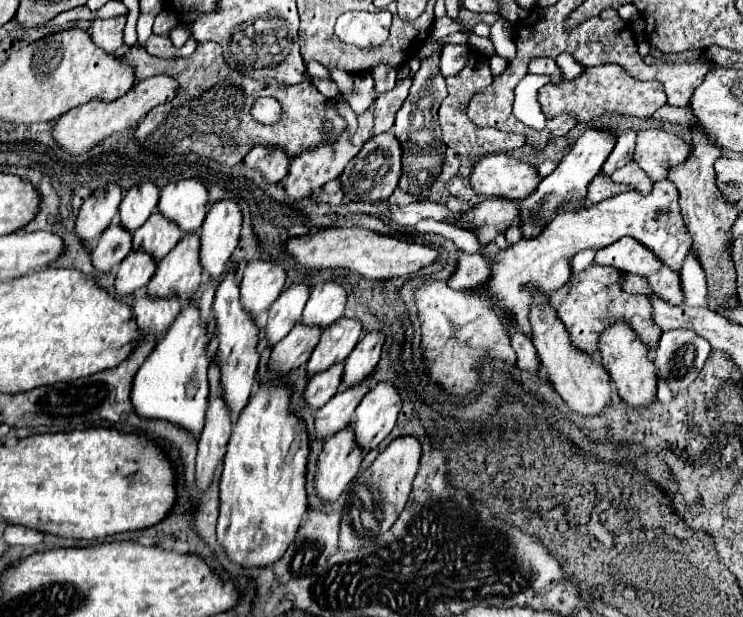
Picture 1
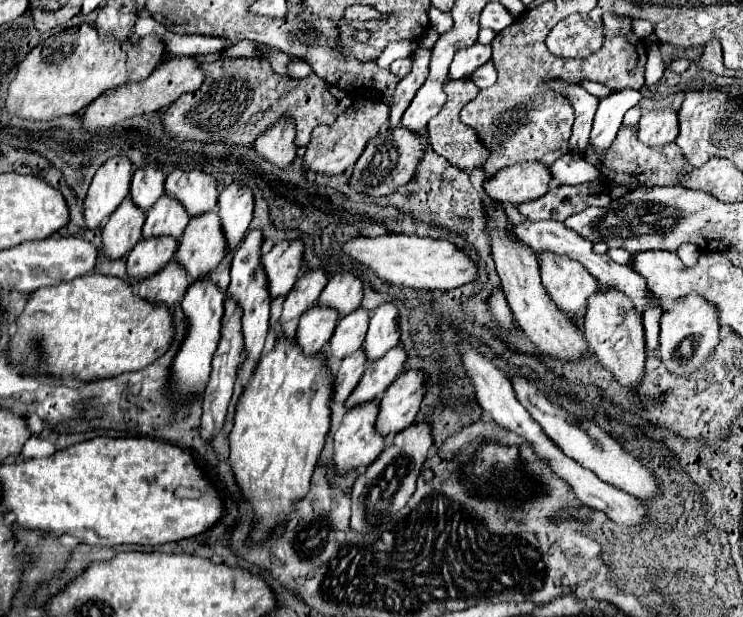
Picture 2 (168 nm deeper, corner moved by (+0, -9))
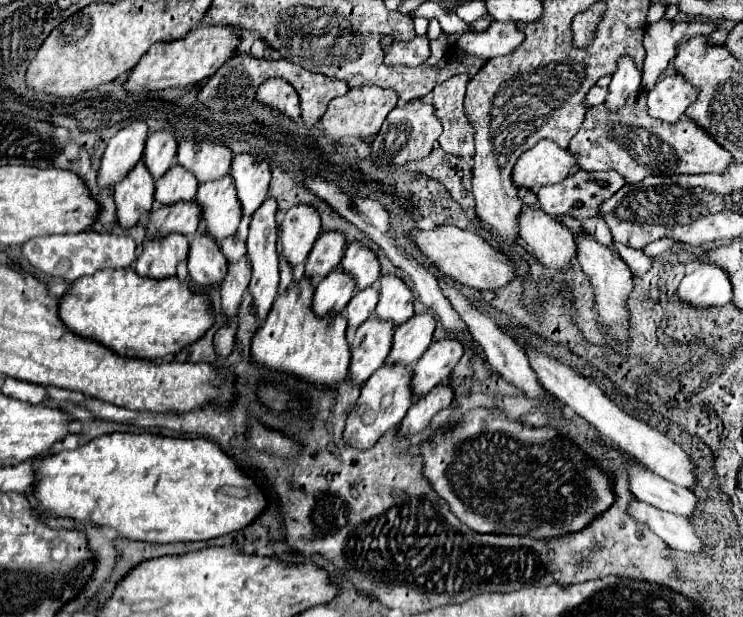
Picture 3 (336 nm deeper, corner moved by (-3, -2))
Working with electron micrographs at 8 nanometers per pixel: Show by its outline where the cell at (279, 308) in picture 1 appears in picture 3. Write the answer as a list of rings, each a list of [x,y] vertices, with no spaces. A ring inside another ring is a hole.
[[[339,230],[321,232],[315,240],[313,250],[309,252],[307,264],[305,264],[305,276],[309,276],[313,282],[319,282],[327,276],[327,272],[335,270],[339,266],[339,260],[345,254],[345,234]]]

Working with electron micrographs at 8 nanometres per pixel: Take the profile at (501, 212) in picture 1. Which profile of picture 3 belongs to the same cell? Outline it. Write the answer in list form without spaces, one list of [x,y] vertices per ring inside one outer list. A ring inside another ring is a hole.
[[[577,170],[575,174],[567,176],[567,180],[563,180],[561,184],[551,184],[551,186],[539,188],[537,190],[539,208],[551,216],[575,216],[577,220],[587,222],[589,218],[593,218],[599,212],[599,204],[603,204],[603,200],[611,198],[623,184],[625,184],[623,176],[615,170],[607,170],[607,172]]]

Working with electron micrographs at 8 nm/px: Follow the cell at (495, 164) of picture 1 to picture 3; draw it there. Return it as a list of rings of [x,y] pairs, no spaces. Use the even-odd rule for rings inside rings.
[[[539,140],[531,150],[523,152],[513,168],[513,182],[519,188],[539,190],[547,184],[565,180],[577,166],[575,154],[551,140]]]

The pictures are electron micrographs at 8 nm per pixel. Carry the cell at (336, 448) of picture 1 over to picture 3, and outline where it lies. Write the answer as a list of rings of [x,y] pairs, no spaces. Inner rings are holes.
[[[383,364],[375,376],[371,376],[363,388],[357,404],[349,412],[347,426],[343,440],[359,450],[371,448],[385,430],[391,430],[401,424],[407,408],[413,404],[413,392],[411,392],[411,368],[403,368],[403,364]]]

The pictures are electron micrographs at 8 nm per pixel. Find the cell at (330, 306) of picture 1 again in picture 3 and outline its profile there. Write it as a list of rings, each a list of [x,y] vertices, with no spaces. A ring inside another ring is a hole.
[[[351,242],[347,246],[347,252],[339,268],[357,280],[357,290],[369,288],[375,280],[381,278],[381,266],[379,266],[377,254],[361,242]]]

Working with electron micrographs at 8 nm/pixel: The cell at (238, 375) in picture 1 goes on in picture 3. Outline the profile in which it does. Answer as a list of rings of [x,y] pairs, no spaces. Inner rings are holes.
[[[267,198],[255,212],[251,226],[249,226],[249,236],[247,236],[247,256],[253,266],[253,276],[249,282],[249,292],[253,296],[255,312],[259,320],[265,320],[265,316],[271,310],[271,304],[277,296],[277,284],[279,284],[279,256],[277,256],[277,222],[275,222],[275,212],[277,212],[277,200]]]

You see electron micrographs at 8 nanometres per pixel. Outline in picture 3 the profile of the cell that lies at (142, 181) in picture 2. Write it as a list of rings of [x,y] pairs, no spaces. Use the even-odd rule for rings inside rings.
[[[165,128],[165,130],[149,134],[143,158],[155,180],[159,180],[173,166],[175,156],[177,156],[175,130]]]

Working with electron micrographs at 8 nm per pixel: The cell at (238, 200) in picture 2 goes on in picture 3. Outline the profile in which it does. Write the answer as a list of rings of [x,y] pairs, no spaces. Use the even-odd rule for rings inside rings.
[[[237,154],[233,158],[231,176],[235,180],[237,196],[243,206],[243,216],[251,216],[267,198],[271,168],[267,160],[257,160],[253,154]]]

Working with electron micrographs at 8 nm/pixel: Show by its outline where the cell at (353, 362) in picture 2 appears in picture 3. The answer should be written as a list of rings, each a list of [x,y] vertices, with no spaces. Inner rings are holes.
[[[371,316],[355,330],[351,340],[351,376],[355,384],[363,384],[379,366],[385,364],[391,350],[391,336],[395,324],[389,320],[377,320]]]

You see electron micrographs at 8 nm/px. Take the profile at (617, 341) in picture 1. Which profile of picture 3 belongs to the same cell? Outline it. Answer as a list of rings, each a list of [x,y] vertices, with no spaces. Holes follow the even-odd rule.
[[[591,232],[587,236],[577,236],[575,244],[577,244],[577,260],[579,260],[583,272],[589,276],[589,280],[595,288],[595,308],[599,314],[599,322],[609,328],[609,334],[617,342],[625,342],[627,340],[627,328],[629,328],[629,322],[627,322],[629,312],[625,308],[625,302],[627,302],[627,296],[633,288],[629,266],[609,246],[597,242]]]

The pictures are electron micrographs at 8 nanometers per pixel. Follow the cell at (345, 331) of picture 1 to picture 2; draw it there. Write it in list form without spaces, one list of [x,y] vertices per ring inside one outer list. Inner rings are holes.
[[[358,309],[350,315],[338,319],[338,325],[330,339],[330,347],[324,351],[324,357],[328,361],[344,359],[344,357],[352,355],[352,351],[358,351],[364,343],[364,337],[368,331],[368,321],[370,321],[370,315],[364,309]]]

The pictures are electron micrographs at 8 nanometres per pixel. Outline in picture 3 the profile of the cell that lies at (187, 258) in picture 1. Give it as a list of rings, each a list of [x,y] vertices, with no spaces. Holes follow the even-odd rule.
[[[231,174],[223,180],[199,184],[195,200],[203,206],[203,220],[207,222],[207,232],[221,242],[237,232],[241,222],[239,198],[235,196],[235,184],[231,184]]]

